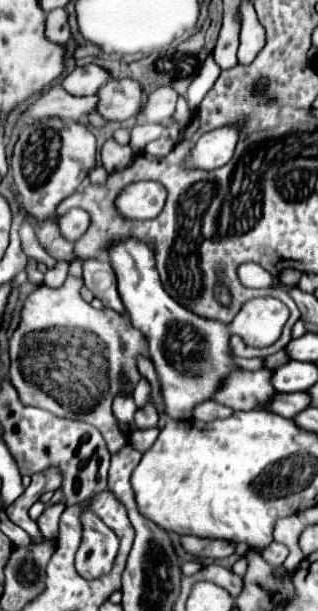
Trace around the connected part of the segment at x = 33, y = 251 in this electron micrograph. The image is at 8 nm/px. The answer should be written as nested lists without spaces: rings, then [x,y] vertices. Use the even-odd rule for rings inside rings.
[[[25,218],[19,235],[23,251],[28,257],[34,258],[37,262],[44,263],[48,268],[55,266],[55,259],[48,255],[39,243],[28,218]]]

